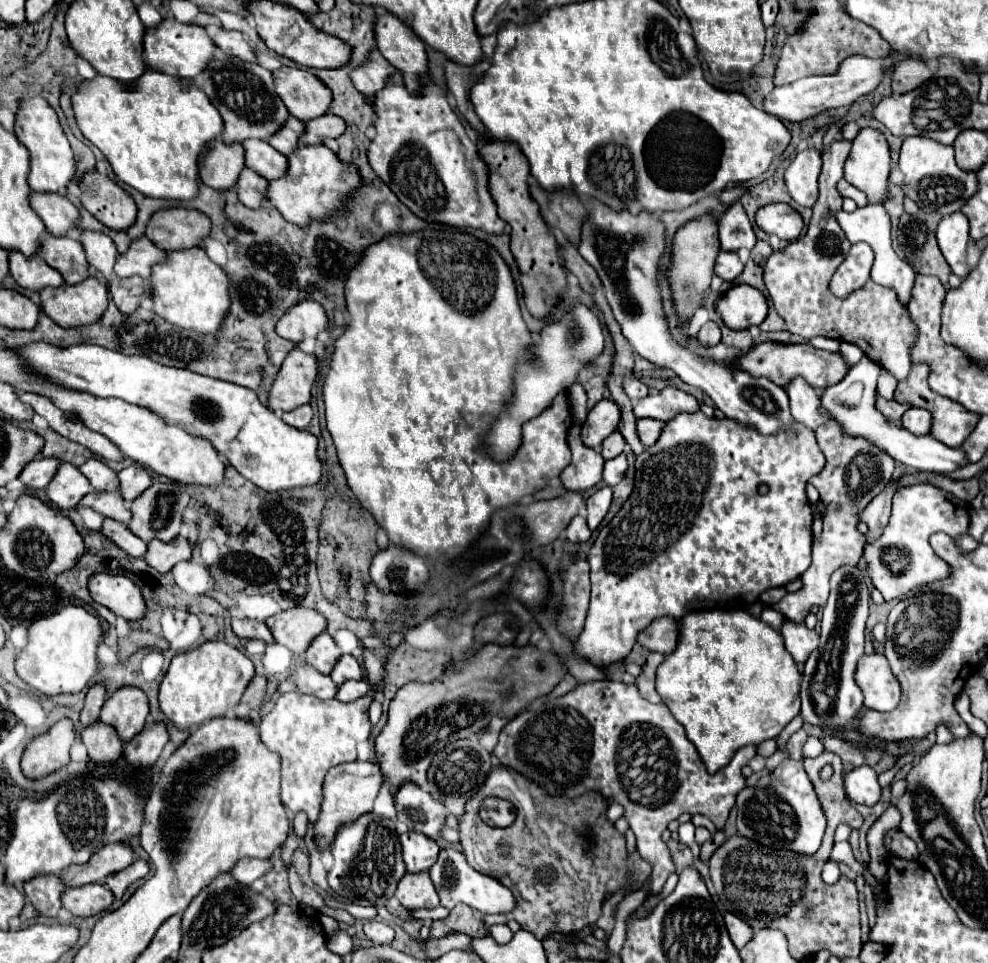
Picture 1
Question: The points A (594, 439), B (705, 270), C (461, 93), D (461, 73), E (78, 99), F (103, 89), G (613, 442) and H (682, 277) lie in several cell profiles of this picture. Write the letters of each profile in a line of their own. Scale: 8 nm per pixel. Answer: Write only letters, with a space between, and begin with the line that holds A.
A
B H
C D
E F
G

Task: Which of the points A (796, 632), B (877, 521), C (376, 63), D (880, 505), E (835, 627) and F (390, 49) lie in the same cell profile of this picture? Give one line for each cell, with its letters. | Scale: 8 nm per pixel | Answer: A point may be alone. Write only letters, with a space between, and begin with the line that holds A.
A
B D
C
E
F

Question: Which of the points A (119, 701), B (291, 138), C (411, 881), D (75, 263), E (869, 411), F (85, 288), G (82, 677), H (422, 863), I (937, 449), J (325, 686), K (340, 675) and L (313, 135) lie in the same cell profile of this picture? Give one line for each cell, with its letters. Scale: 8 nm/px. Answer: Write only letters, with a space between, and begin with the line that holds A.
A
B
C
D
E I
F
G
H
J
K
L

